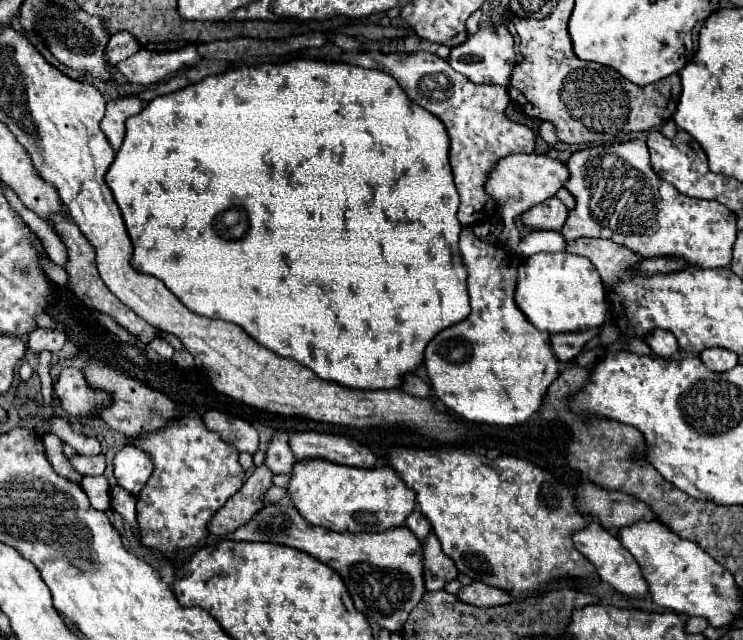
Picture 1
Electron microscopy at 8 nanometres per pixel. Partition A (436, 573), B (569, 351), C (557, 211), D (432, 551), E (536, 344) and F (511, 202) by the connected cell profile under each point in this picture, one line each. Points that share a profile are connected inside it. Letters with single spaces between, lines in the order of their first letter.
A D
B
C
E
F

